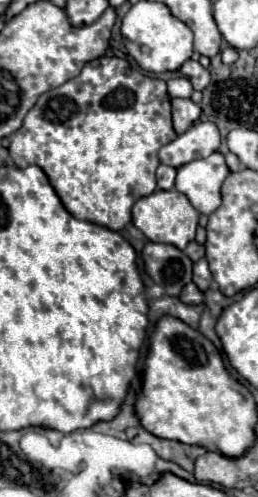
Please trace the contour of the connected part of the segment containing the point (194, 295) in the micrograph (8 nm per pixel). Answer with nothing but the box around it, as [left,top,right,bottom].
[179,283,205,305]

